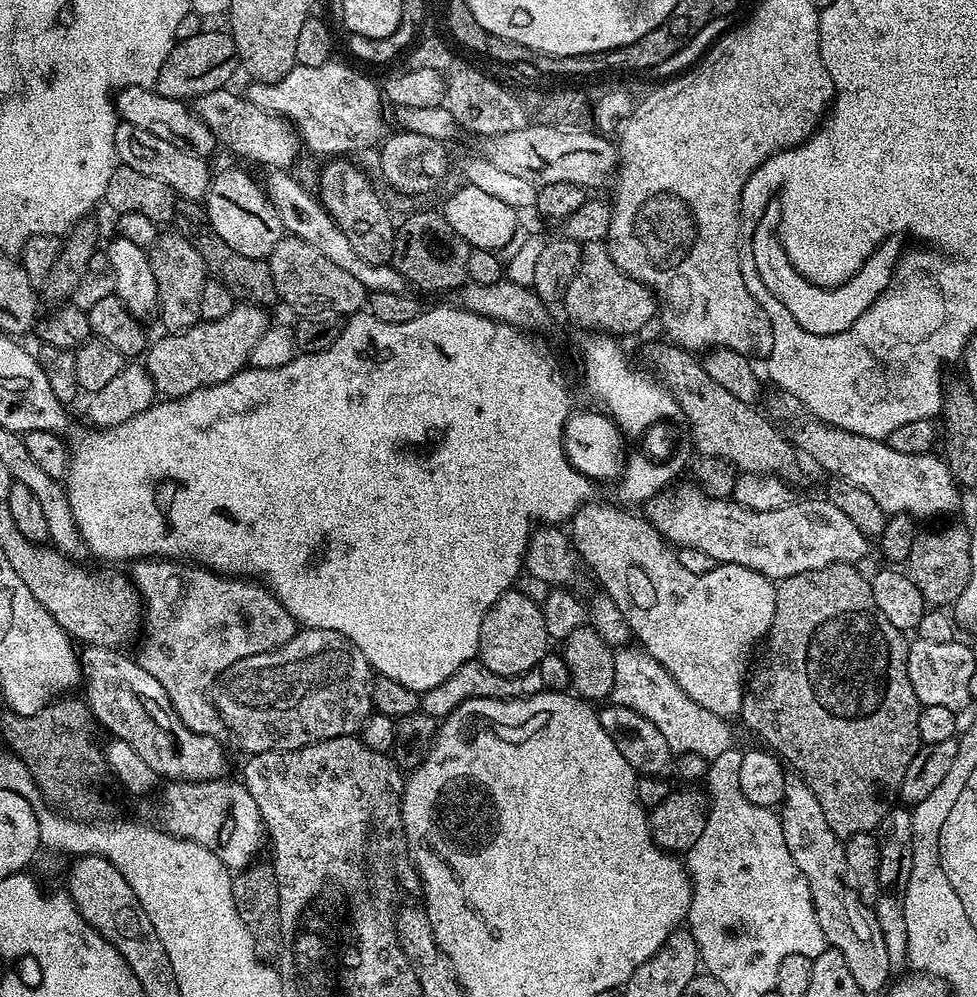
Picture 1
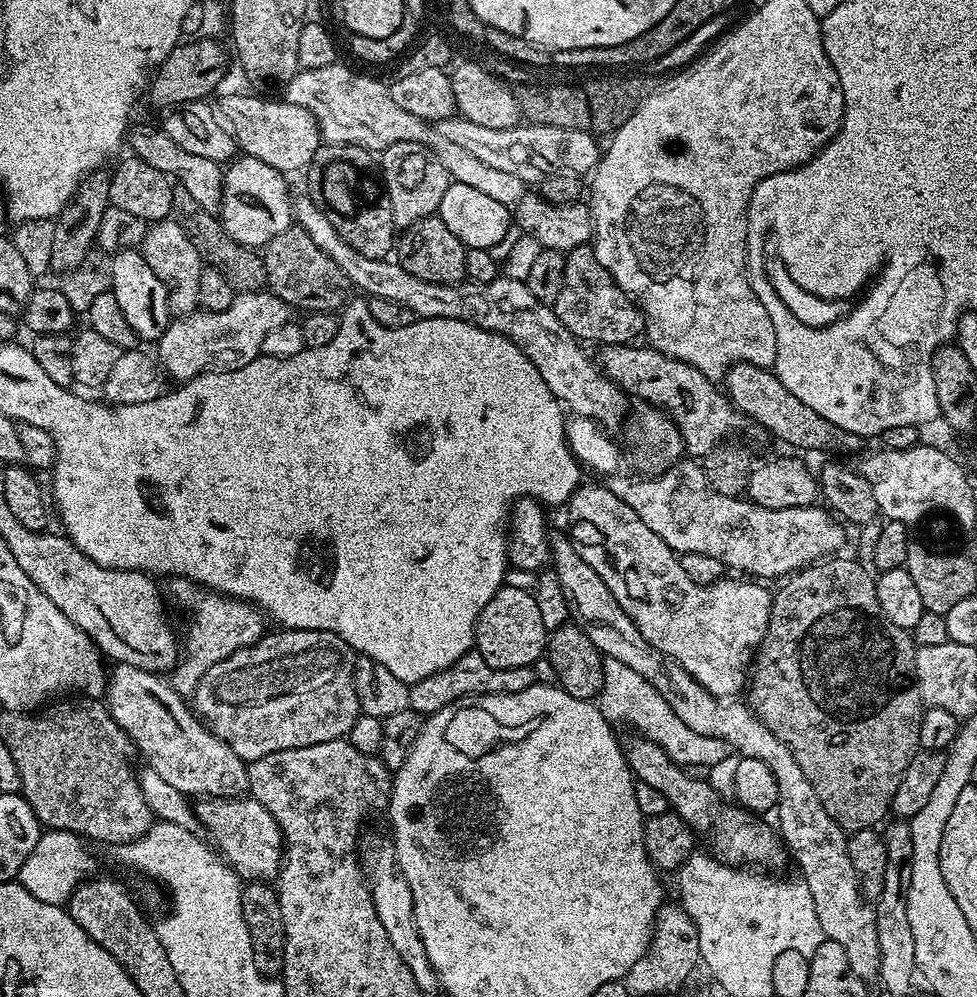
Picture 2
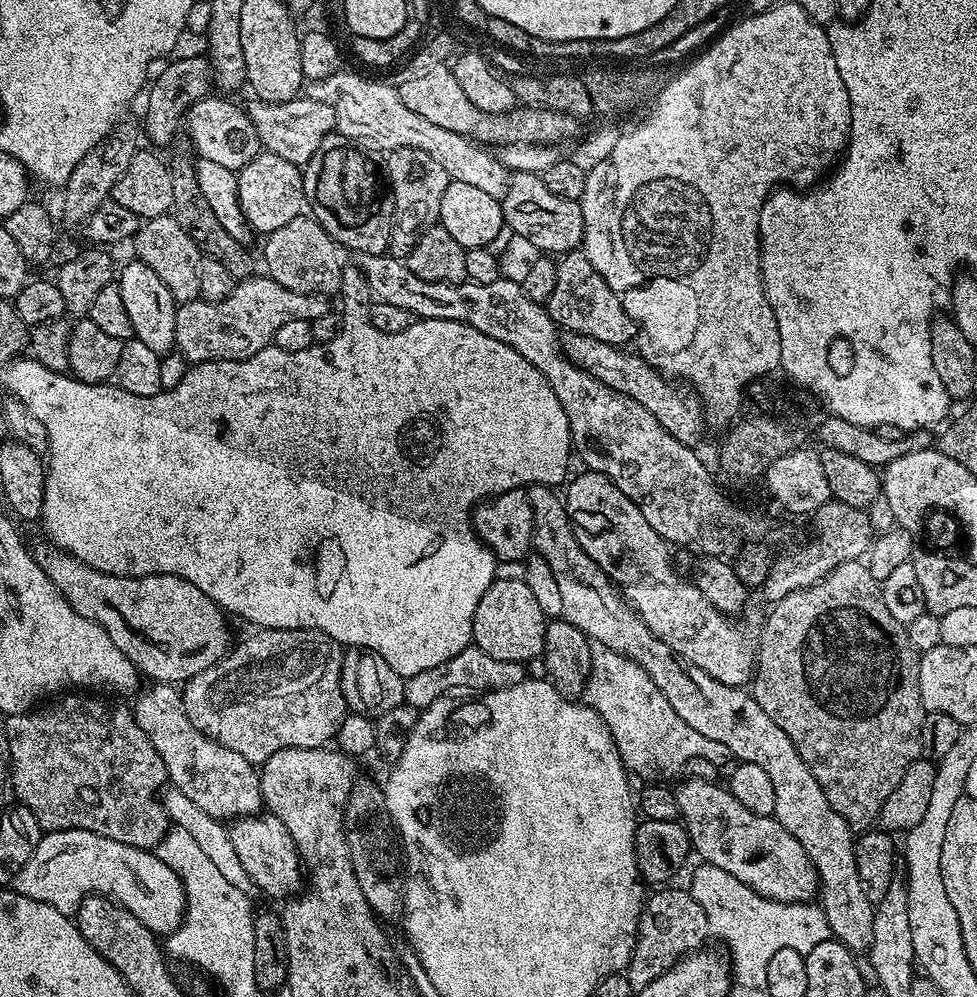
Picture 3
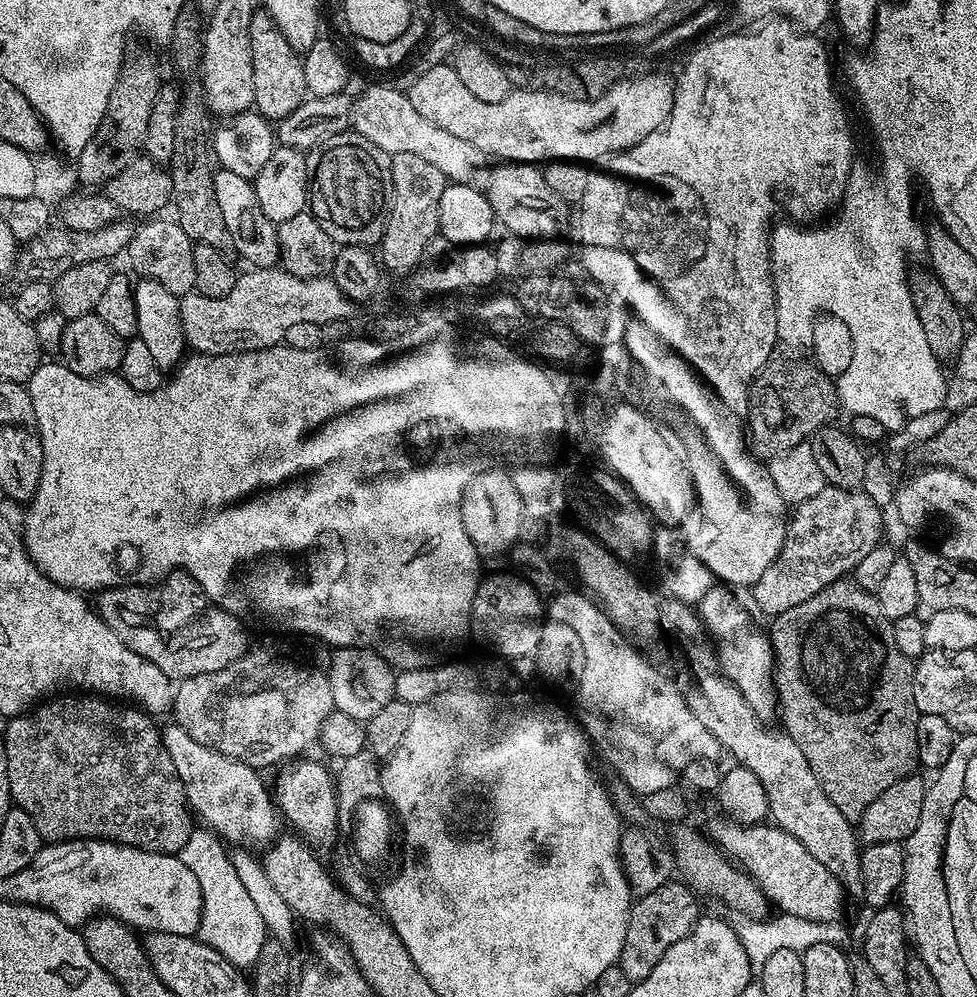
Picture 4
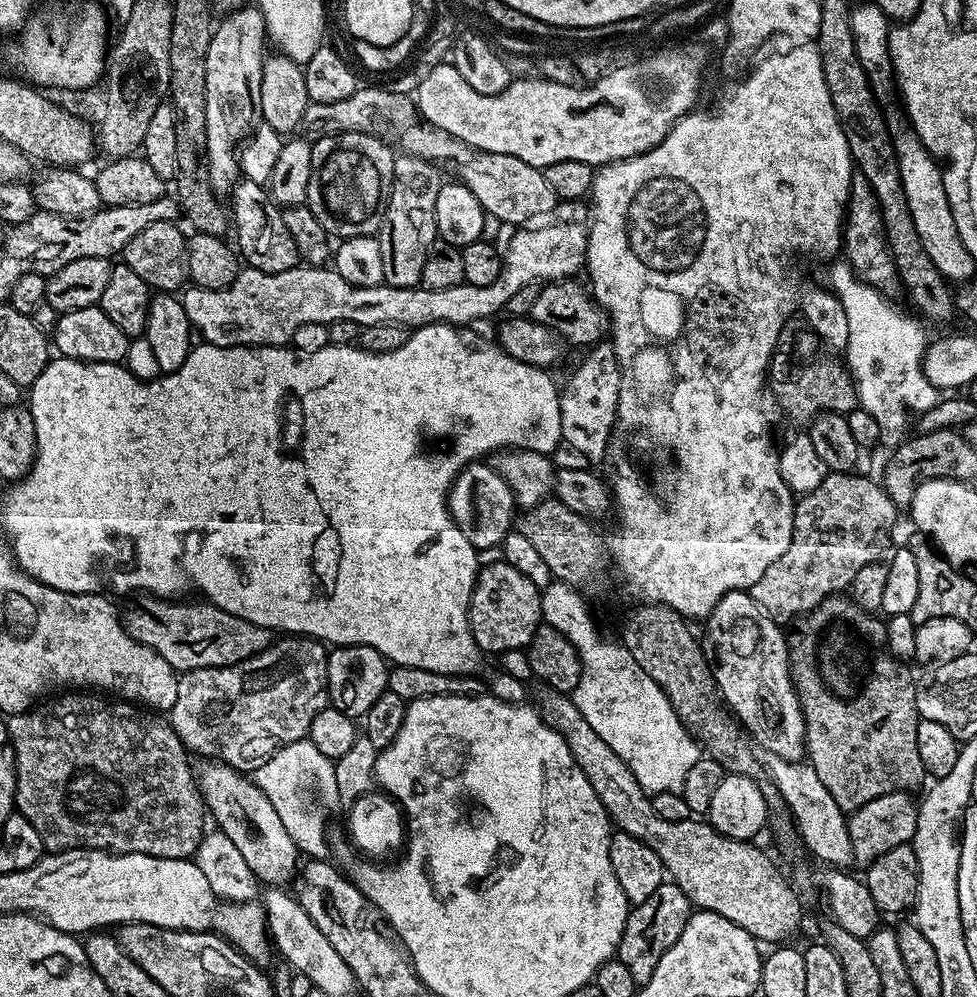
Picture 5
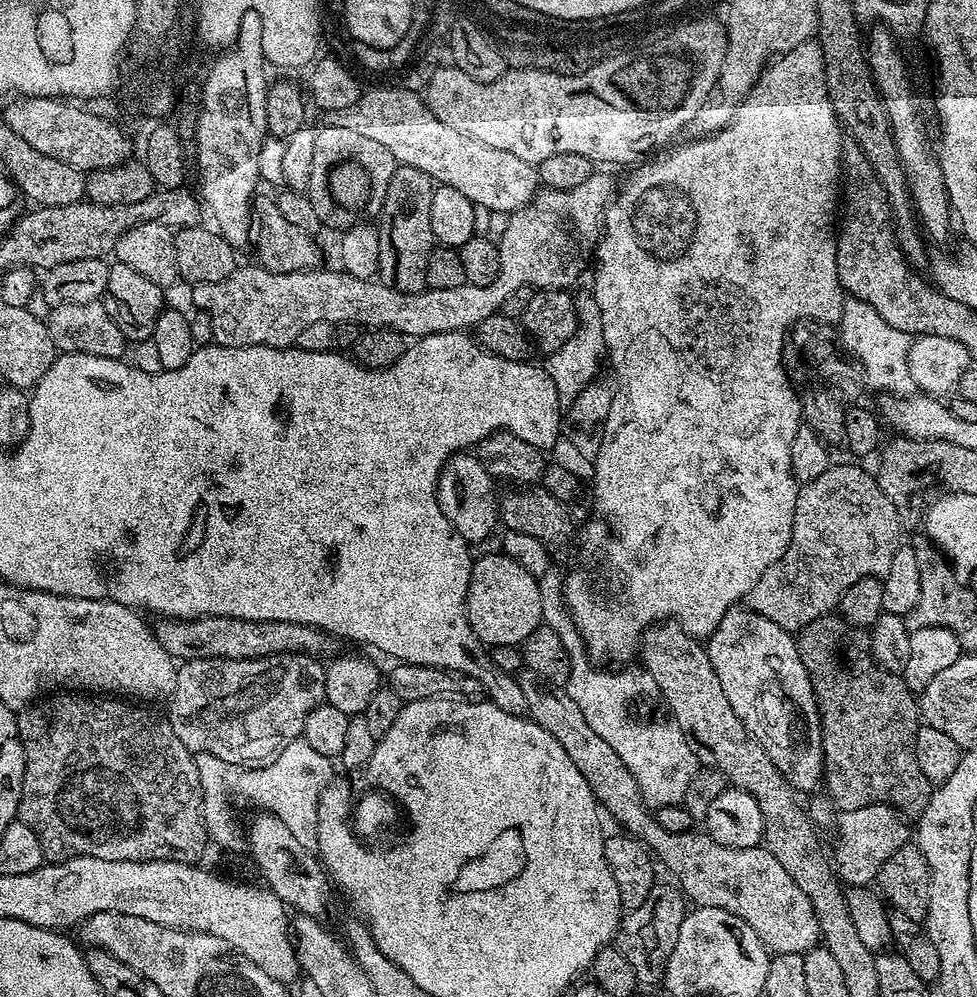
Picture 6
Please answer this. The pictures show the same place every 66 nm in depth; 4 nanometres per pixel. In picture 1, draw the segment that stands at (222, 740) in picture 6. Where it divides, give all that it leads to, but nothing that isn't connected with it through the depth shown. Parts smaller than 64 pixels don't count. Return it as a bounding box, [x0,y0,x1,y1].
[214,627,374,753]

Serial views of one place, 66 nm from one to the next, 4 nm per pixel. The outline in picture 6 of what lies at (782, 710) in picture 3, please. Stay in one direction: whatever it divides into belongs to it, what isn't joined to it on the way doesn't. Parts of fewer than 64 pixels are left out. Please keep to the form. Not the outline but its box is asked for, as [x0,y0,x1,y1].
[798,614,934,818]

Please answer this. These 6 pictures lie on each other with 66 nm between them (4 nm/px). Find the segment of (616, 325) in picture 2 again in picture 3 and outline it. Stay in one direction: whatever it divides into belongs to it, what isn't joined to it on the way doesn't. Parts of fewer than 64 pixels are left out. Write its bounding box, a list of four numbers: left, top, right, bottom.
[547,250,638,346]

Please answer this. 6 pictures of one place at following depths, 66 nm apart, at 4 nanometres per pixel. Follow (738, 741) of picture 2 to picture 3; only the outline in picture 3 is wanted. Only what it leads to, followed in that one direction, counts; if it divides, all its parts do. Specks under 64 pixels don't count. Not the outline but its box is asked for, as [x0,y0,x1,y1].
[527,484,875,952]

